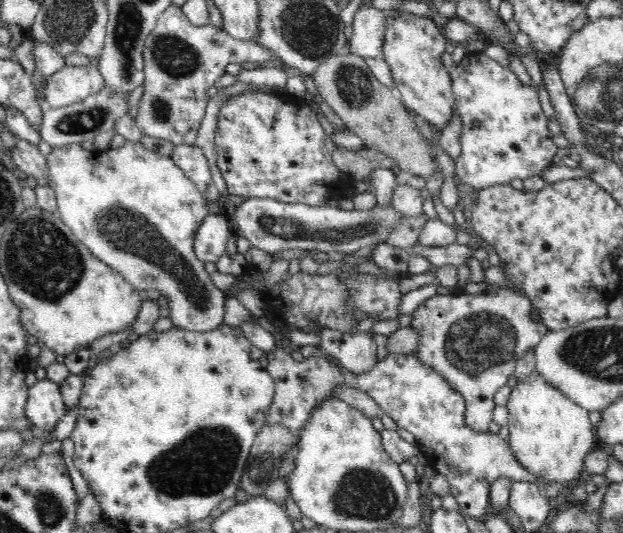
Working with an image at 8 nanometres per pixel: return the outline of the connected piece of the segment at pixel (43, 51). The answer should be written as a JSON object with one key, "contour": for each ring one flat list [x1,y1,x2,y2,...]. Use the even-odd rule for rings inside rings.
{"contour":[[32,40,34,60,36,61,36,72,32,78,35,87,38,89,39,97,38,100,41,102,43,111,46,112,50,107,47,102,43,101,43,96,41,96,41,81,43,77,51,75,53,71,57,71,59,67,65,65,64,56,59,54,57,50,51,48,48,42,43,40]]}

